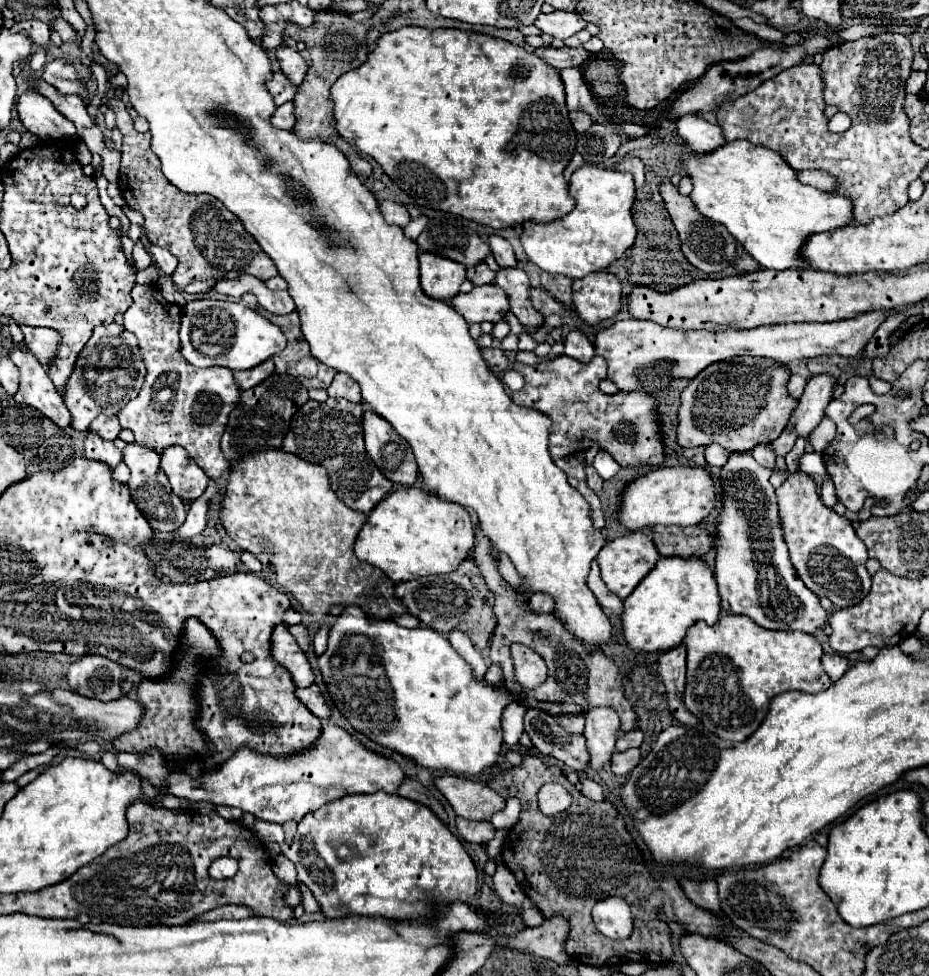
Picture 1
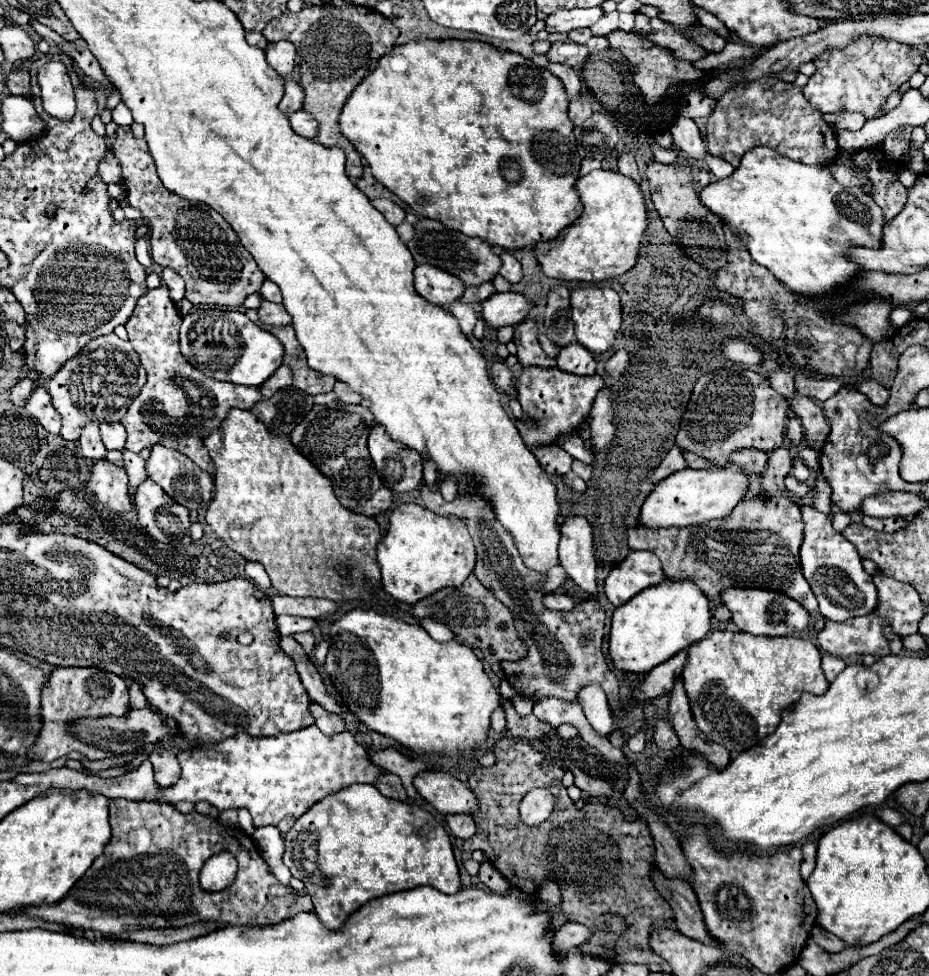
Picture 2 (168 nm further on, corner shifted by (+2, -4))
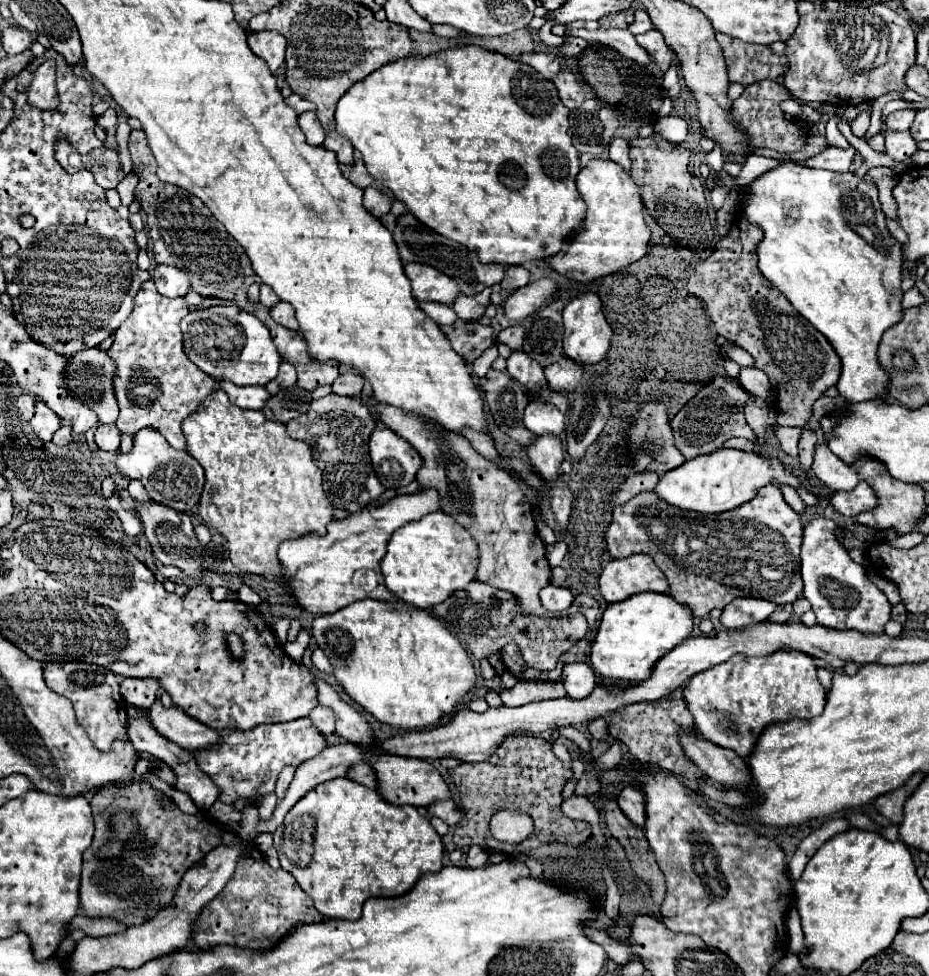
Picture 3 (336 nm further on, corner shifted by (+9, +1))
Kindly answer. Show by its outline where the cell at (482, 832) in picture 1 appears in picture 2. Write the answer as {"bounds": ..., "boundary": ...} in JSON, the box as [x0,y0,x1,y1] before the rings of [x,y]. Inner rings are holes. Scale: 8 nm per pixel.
{"bounds":[446,814,476,840],"boundary":[[[458,814],[458,816],[446,816],[446,824],[452,830],[452,834],[460,840],[470,840],[476,834],[476,824],[472,816]]]}

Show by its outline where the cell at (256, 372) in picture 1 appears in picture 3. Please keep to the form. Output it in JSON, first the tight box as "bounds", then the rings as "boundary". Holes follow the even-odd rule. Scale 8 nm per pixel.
{"bounds":[265,361,297,395],"boundary":[[[287,361],[281,363],[281,369],[279,369],[279,375],[277,379],[273,379],[273,383],[267,383],[265,387],[269,389],[271,395],[277,395],[281,389],[287,389],[287,387],[293,387],[297,383],[297,373],[295,373],[295,367]]]}

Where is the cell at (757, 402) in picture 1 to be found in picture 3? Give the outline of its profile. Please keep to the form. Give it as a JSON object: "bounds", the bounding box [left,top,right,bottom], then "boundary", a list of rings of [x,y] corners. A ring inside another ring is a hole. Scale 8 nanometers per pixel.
{"bounds":[671,377,757,459],"boundary":[[[717,377],[713,383],[701,387],[697,397],[693,397],[671,421],[675,443],[683,457],[693,459],[699,455],[719,451],[723,443],[731,437],[745,437],[749,441],[755,441],[757,435],[747,425],[743,415],[743,405],[747,397],[749,393],[739,385],[739,381],[731,381],[727,377]]]}

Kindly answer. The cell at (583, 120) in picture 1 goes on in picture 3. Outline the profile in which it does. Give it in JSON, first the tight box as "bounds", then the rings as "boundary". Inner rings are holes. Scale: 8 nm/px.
{"bounds":[553,67,585,109],"boundary":[[[563,67],[555,77],[553,77],[553,83],[559,91],[559,99],[563,101],[563,105],[567,109],[575,109],[575,107],[581,107],[581,103],[585,101],[585,93],[583,93],[583,87],[579,85],[577,77],[567,69]]]}

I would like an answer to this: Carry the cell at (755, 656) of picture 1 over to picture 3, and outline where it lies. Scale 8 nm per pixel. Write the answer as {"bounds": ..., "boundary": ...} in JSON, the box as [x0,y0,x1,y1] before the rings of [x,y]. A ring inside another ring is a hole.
{"bounds":[683,651,825,757],"boundary":[[[777,651],[767,657],[749,657],[749,655],[733,655],[729,661],[719,663],[703,673],[697,673],[687,687],[683,689],[683,699],[695,719],[697,731],[703,739],[735,751],[739,757],[749,757],[757,745],[759,735],[771,723],[785,723],[791,719],[811,719],[821,715],[825,707],[825,691],[817,681],[817,665],[815,659],[801,651]]]}

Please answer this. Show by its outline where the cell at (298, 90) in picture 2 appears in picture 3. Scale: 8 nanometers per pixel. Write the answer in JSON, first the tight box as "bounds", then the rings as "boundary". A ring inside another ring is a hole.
{"bounds":[287,95,315,115],"boundary":[[[291,95],[289,99],[287,99],[287,103],[289,105],[293,105],[295,107],[295,111],[301,115],[301,113],[305,113],[305,111],[315,111],[315,105],[311,103],[311,101],[307,101],[307,99],[303,99],[303,97],[299,97],[299,95]]]}

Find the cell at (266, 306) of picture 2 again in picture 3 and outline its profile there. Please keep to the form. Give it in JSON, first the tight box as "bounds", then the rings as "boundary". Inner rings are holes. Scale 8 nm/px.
{"bounds":[271,301,299,331],"boundary":[[[279,301],[279,303],[271,309],[271,317],[273,317],[279,325],[283,325],[283,327],[287,327],[287,329],[293,329],[293,331],[299,329],[299,323],[297,323],[297,319],[295,319],[295,309],[293,309],[289,303]]]}

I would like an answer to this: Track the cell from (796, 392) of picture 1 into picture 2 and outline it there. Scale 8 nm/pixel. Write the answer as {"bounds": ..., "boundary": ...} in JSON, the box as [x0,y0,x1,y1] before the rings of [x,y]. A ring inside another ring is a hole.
{"bounds":[768,370,796,398],"boundary":[[[772,370],[772,372],[768,374],[768,380],[770,380],[772,388],[774,388],[778,394],[782,394],[782,396],[786,396],[786,398],[796,394],[796,386],[794,386],[792,374],[788,374],[788,372],[784,372],[784,370]]]}

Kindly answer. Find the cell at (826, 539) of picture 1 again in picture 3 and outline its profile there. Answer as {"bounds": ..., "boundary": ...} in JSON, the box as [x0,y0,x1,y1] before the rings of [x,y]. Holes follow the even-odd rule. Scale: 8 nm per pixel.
{"bounds":[801,517,891,633],"boundary":[[[817,517],[813,521],[809,521],[809,525],[803,531],[803,545],[801,545],[801,577],[803,577],[803,593],[805,599],[811,603],[815,615],[817,615],[817,623],[823,627],[831,627],[831,629],[857,629],[863,633],[883,633],[885,623],[891,619],[891,605],[887,601],[887,597],[877,589],[877,585],[873,585],[865,573],[865,569],[855,563],[849,553],[839,545],[839,541],[833,535],[835,531],[835,523],[823,517]]]}

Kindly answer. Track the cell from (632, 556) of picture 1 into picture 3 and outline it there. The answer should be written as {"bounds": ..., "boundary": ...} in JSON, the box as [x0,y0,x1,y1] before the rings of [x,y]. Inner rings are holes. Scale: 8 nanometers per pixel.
{"bounds":[599,555,669,603],"boundary":[[[631,555],[609,561],[599,577],[599,587],[607,603],[625,601],[643,591],[669,595],[667,577],[649,555]]]}

